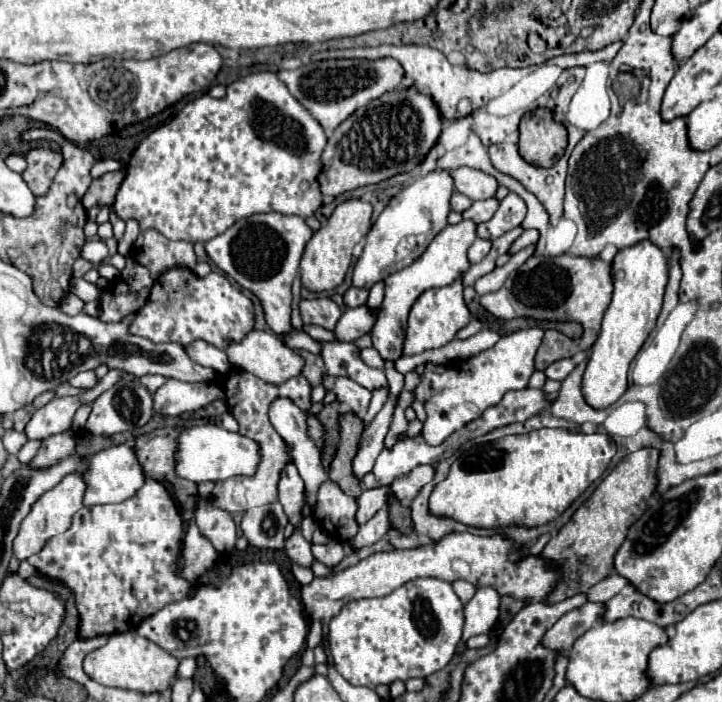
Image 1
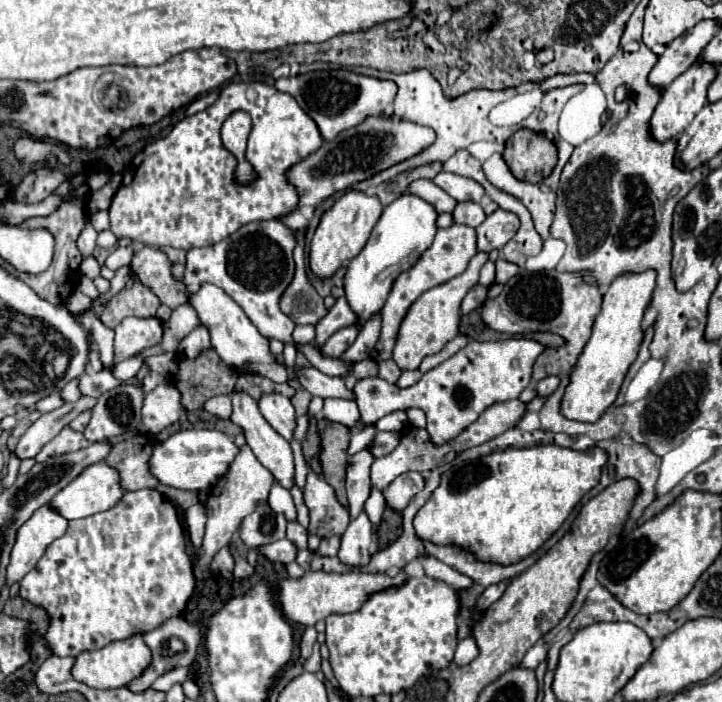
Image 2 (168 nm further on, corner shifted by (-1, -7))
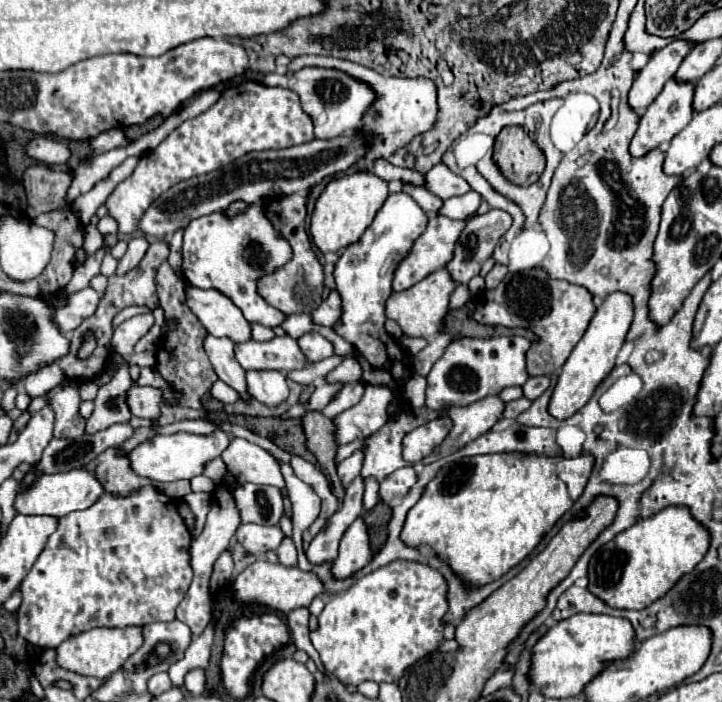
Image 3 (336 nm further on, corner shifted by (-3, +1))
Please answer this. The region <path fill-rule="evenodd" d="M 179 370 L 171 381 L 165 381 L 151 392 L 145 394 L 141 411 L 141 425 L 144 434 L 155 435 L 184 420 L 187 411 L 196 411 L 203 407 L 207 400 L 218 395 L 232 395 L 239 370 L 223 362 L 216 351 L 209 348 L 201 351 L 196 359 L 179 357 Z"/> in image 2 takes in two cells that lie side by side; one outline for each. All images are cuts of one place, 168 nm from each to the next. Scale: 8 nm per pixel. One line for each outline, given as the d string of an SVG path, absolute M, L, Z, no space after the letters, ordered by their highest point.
M214 349L201 351L196 359L188 359L184 356L180 356L179 359L179 370L171 383L179 390L182 405L187 411L201 409L206 401L214 396L232 395L240 372L237 368L223 362Z
M165 381L145 394L141 411L142 432L155 435L168 426L182 422L186 413L179 390L171 381Z

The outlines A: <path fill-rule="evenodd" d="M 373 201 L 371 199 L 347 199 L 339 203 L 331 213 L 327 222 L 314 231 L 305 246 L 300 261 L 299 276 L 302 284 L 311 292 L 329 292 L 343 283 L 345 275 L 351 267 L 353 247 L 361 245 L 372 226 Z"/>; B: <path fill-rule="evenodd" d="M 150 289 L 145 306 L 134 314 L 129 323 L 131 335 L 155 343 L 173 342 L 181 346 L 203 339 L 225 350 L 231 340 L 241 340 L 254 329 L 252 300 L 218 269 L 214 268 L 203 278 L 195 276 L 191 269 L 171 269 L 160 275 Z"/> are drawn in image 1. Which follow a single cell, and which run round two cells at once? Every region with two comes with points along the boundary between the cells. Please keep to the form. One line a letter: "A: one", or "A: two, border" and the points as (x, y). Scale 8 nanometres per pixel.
A: one
B: one

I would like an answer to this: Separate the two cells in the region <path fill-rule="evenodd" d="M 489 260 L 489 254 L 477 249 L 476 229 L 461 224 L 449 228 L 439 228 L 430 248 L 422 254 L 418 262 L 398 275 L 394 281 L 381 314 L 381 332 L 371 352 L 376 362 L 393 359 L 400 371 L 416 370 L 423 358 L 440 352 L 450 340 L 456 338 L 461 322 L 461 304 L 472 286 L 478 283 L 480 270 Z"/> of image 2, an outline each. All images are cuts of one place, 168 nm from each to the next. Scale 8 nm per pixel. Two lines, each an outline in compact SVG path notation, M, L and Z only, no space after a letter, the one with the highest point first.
M453 224L449 228L439 228L437 230L430 248L422 254L410 270L401 272L394 281L386 303L379 312L381 314L381 332L371 352L372 359L379 363L392 359L400 325L410 306L427 290L446 284L448 280L452 280L455 276L465 272L468 263L477 252L479 250L477 249L476 229L461 224Z
M477 252L468 263L465 272L448 280L446 284L427 290L410 306L400 325L392 356L393 362L396 362L400 367L400 371L416 370L423 358L440 352L450 340L458 336L462 300L470 288L478 283L480 270L488 260L489 254L487 252Z

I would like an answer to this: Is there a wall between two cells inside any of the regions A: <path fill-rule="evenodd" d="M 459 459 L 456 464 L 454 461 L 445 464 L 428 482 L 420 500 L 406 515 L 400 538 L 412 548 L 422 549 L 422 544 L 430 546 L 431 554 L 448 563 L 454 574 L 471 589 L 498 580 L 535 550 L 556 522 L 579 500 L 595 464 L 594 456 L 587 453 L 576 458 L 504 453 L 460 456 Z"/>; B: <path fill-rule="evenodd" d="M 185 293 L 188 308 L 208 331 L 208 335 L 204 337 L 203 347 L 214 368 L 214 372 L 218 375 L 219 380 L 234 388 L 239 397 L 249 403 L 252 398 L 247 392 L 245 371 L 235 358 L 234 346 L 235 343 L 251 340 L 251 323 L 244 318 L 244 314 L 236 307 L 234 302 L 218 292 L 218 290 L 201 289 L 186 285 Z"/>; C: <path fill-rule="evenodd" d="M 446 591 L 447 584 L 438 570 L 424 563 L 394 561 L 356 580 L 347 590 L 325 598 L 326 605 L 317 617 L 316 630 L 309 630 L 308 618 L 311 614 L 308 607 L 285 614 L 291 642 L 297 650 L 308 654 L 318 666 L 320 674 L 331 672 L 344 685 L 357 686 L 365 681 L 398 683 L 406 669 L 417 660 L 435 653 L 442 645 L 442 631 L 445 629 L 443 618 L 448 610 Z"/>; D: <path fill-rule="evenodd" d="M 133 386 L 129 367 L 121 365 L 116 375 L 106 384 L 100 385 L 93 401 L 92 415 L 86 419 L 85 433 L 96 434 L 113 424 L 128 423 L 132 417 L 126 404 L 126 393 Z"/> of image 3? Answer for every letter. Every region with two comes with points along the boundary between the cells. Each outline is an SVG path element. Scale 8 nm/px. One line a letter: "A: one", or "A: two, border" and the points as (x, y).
A: one
B: two, border (208, 334), (226, 336), (235, 342)
C: two, border (310, 630), (308, 633), (309, 642), (316, 650), (325, 670)
D: one

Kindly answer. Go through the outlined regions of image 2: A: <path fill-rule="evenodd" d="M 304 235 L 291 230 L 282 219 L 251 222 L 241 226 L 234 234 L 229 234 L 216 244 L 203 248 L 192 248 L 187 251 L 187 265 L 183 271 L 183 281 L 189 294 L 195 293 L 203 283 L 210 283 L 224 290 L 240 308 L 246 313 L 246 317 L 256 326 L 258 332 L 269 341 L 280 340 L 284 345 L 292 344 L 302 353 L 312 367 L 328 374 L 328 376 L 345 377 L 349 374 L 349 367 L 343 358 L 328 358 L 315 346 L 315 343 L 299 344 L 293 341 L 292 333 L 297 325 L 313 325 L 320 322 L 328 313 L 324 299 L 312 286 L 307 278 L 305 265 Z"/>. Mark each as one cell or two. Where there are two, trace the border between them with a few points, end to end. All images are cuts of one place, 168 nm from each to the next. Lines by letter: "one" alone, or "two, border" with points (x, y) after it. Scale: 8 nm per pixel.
A: two, border (297, 233), (296, 245), (292, 251), (295, 270), (279, 300), (280, 308), (297, 324)

